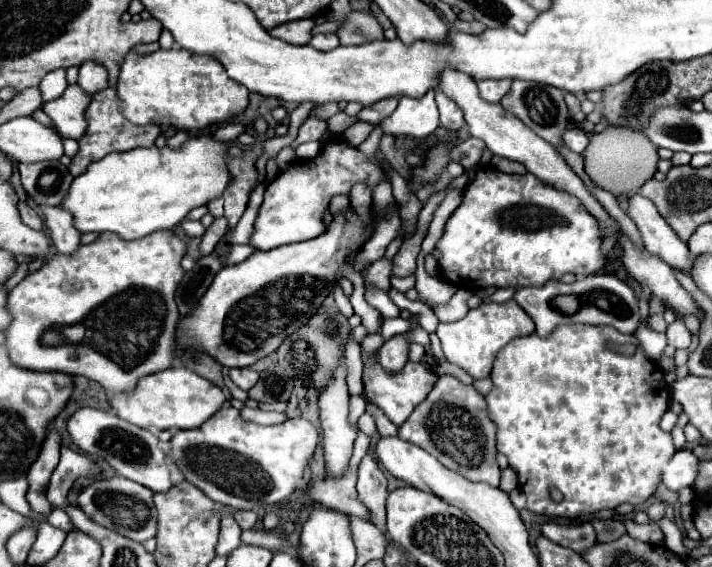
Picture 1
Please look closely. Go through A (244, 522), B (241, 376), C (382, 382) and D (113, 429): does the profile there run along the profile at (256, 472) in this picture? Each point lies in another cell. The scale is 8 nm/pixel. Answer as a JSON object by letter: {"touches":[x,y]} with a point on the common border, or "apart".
{"A":{"touches":[248,509]},"B":"apart","C":"apart","D":{"touches":[166,456]}}

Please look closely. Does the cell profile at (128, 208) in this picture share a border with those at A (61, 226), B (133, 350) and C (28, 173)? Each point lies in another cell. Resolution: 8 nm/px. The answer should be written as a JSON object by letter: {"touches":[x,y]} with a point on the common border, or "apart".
{"A":{"touches":[72,218]},"B":{"touches":[137,238]},"C":{"touches":[68,190]}}

